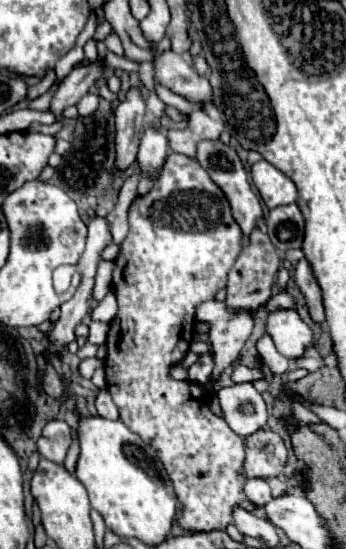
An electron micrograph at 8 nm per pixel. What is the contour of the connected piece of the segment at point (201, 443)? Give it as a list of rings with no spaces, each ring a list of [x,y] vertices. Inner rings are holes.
[[[172,153],[162,171],[160,171],[160,177],[156,179],[154,187],[144,195],[144,197],[136,197],[132,201],[132,205],[128,207],[128,223],[130,223],[130,229],[128,229],[128,235],[126,239],[120,243],[120,253],[114,261],[114,273],[112,273],[112,287],[114,287],[114,293],[116,293],[116,299],[118,299],[118,313],[116,317],[110,321],[110,329],[108,329],[108,337],[106,337],[106,359],[104,359],[104,365],[106,365],[106,387],[120,411],[120,419],[132,429],[136,431],[146,443],[150,443],[160,461],[164,463],[164,469],[168,471],[168,477],[172,481],[172,487],[174,487],[174,493],[178,497],[178,503],[180,503],[180,513],[176,515],[176,521],[182,529],[186,531],[196,531],[196,533],[208,533],[208,531],[226,531],[226,527],[232,523],[232,511],[234,507],[244,507],[246,511],[254,511],[254,503],[246,499],[244,495],[244,457],[246,457],[246,447],[244,447],[244,437],[236,435],[226,423],[222,417],[214,415],[210,411],[210,391],[206,387],[202,387],[200,383],[192,383],[192,381],[174,381],[170,377],[170,369],[180,363],[184,359],[184,355],[188,353],[190,349],[190,341],[192,341],[192,335],[194,335],[194,315],[196,315],[196,307],[204,301],[210,301],[216,297],[216,293],[226,285],[226,277],[228,277],[228,271],[232,269],[236,257],[240,255],[242,251],[242,231],[238,227],[238,223],[232,219],[232,213],[230,213],[230,205],[224,197],[224,193],[220,191],[218,185],[212,183],[210,175],[200,167],[200,163],[192,157],[186,157],[186,155],[178,155],[178,153]]]

